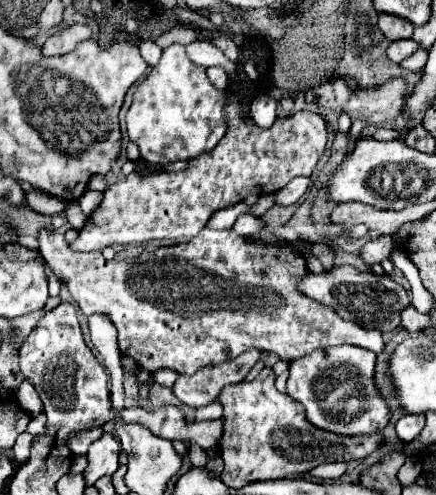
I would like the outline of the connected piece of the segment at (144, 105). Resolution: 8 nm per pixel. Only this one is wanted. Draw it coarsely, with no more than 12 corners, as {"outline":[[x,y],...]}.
{"outline":[[172,44],[138,84],[128,136],[150,164],[210,152],[228,94]]}

